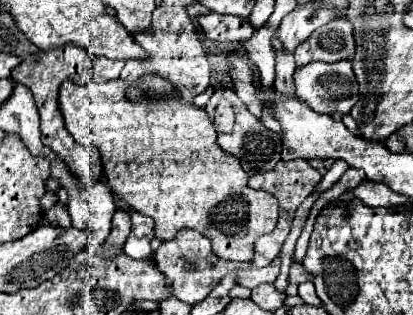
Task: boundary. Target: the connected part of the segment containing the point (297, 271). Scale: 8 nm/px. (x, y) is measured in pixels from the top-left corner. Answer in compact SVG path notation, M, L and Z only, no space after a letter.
M294 264L294 266L290 268L290 276L288 276L288 280L290 280L292 284L302 284L302 282L312 280L312 278L310 278L310 274L306 272L306 268L304 268L304 266Z

